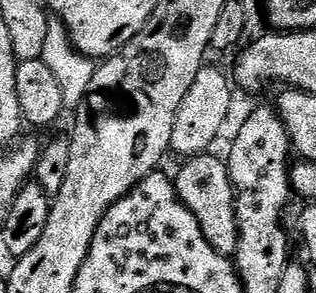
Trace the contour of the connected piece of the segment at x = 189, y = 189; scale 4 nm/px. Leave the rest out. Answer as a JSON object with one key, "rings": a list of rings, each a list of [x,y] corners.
{"rings":[[[207,152],[195,154],[193,158],[185,159],[181,165],[178,178],[176,174],[173,179],[179,202],[183,202],[192,216],[196,216],[204,238],[208,240],[208,244],[212,244],[212,248],[216,248],[216,252],[227,256],[237,255],[238,221],[234,207],[234,185],[225,161],[221,157],[217,158],[214,152]]]}

